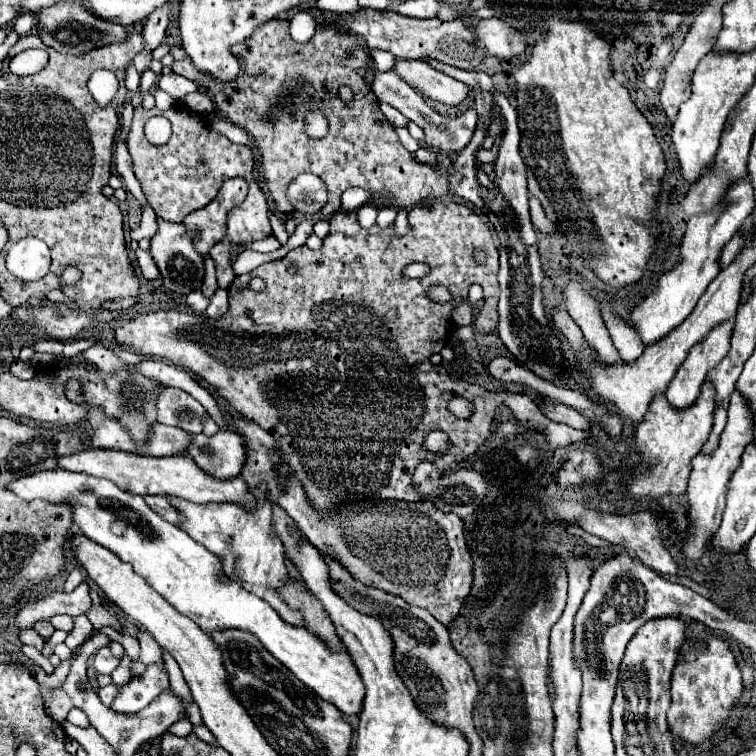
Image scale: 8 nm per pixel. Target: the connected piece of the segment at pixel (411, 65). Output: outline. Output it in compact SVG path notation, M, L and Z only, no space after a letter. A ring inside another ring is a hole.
M396 59L396 65L392 71L396 75L400 75L410 87L414 87L422 97L440 101L444 105L462 103L470 91L470 87L466 87L464 83L430 67L430 63L426 63L422 59L418 59L418 61Z

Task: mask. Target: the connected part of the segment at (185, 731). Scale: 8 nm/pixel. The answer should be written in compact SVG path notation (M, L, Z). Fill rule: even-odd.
M183 717L174 725L170 726L167 732L178 735L179 737L184 737L193 732L193 725L187 717Z

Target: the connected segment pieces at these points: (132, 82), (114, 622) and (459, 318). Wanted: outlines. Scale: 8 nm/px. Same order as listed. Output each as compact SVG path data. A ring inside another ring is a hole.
M130 65L126 69L126 89L130 95L136 95L138 93L138 85L140 85L140 75L138 71L134 69L134 65Z
M90 591L90 597L92 597L92 605L90 605L90 609L86 611L86 617L90 619L90 623L94 625L94 629L112 627L112 629L116 629L116 631L122 633L122 623L104 609L104 605L102 605L102 601L100 601L100 595L94 593L94 591Z
M462 301L462 303L454 309L452 321L454 321L458 327L470 325L470 323L472 323L472 305L470 305L468 301Z

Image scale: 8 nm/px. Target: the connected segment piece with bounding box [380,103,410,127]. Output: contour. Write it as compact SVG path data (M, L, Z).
M382 103L380 105L380 109L382 109L382 113L388 117L388 121L394 125L394 127L408 127L408 119L400 113L400 111L396 111L394 107L390 107L390 105L386 105L386 103Z

